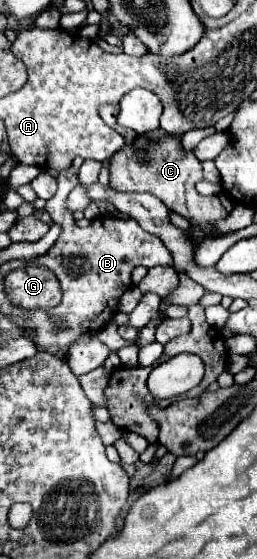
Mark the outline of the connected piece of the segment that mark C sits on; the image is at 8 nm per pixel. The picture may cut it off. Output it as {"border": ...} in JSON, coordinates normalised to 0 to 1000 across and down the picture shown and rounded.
{"border":[[[401,186],[385,190],[385,204],[393,211],[447,229],[455,236],[479,240],[486,247],[486,261],[432,279],[424,290],[424,308],[432,308],[432,333],[447,333],[455,343],[580,343],[611,354],[626,354],[650,372],[712,390],[728,390],[759,411],[751,419],[774,419],[774,411],[813,401],[813,397],[844,397],[868,394],[883,386],[875,372],[860,369],[860,361],[844,354],[798,354],[759,340],[759,329],[790,318],[790,304],[782,304],[782,290],[759,283],[751,272],[720,272],[704,261],[704,250],[689,243],[619,243],[619,247],[588,247],[580,250],[580,265],[572,265],[572,293],[549,293],[525,283],[525,250],[541,247],[541,240],[525,240],[525,233],[479,229],[455,222],[455,208],[463,208],[463,190],[455,186]]]}

